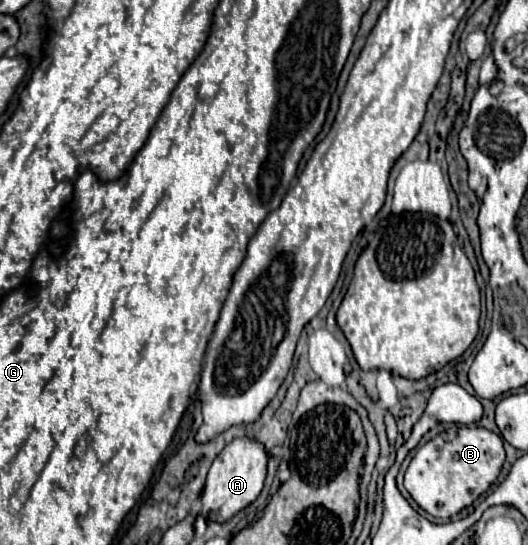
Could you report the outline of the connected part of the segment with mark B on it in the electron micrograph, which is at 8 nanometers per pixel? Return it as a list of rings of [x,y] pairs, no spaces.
[[[457,426],[429,440],[413,456],[405,470],[405,488],[411,498],[435,518],[451,518],[469,508],[497,480],[505,462],[505,448],[499,434],[479,426]]]

